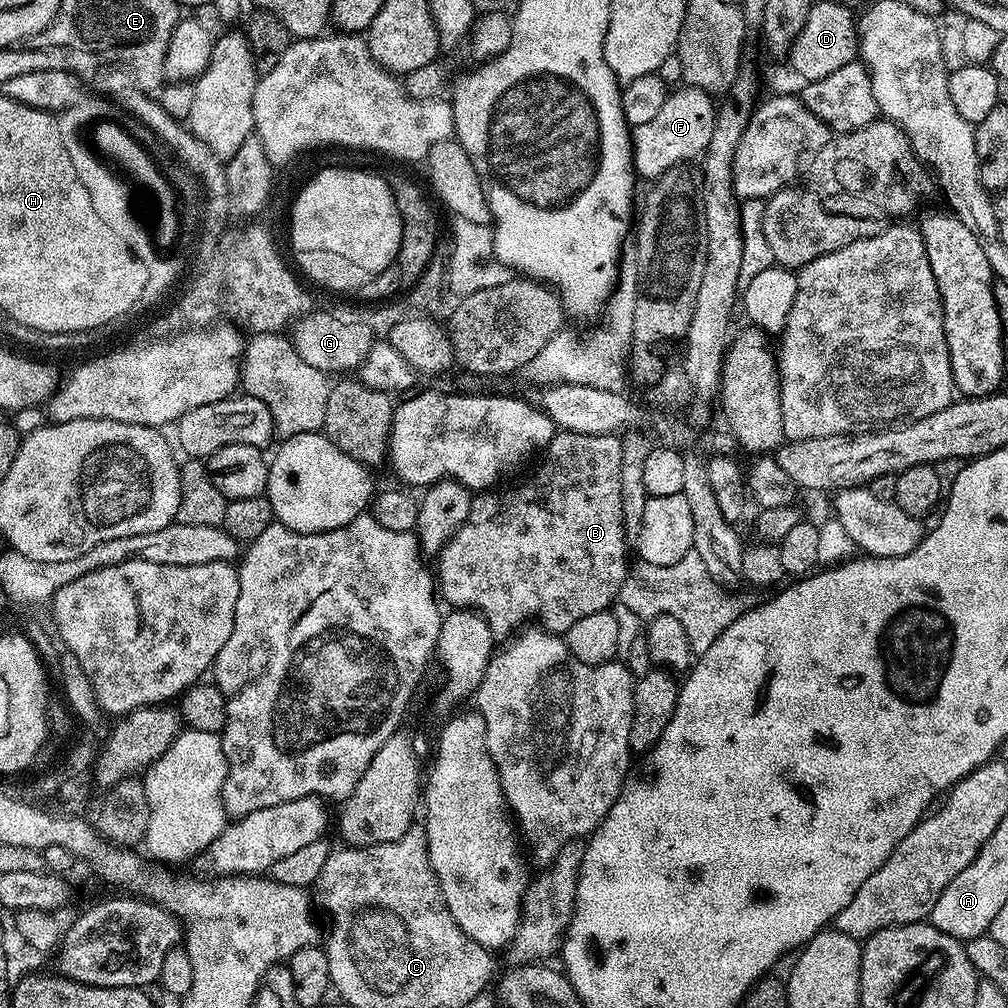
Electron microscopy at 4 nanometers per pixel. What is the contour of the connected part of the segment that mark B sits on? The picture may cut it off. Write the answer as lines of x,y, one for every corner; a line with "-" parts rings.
557,431
549,442
544,465
540,468
540,484
520,484
517,488
508,488
505,492
497,490
484,490
473,495
472,505
468,517
462,526
444,544
444,549
438,553
440,560
434,564
434,576
438,581
438,592
445,601
449,600
452,608
470,608
473,612
479,612
490,626
493,637
508,638
513,635
531,616
537,616
539,623
545,632
557,634
567,633
574,622
586,618
590,614
609,611
617,603
620,587
625,578
630,574
628,564
628,552
624,549
626,537
624,534
624,519
622,518
622,446
620,436
599,435
590,433
576,433
569,431

